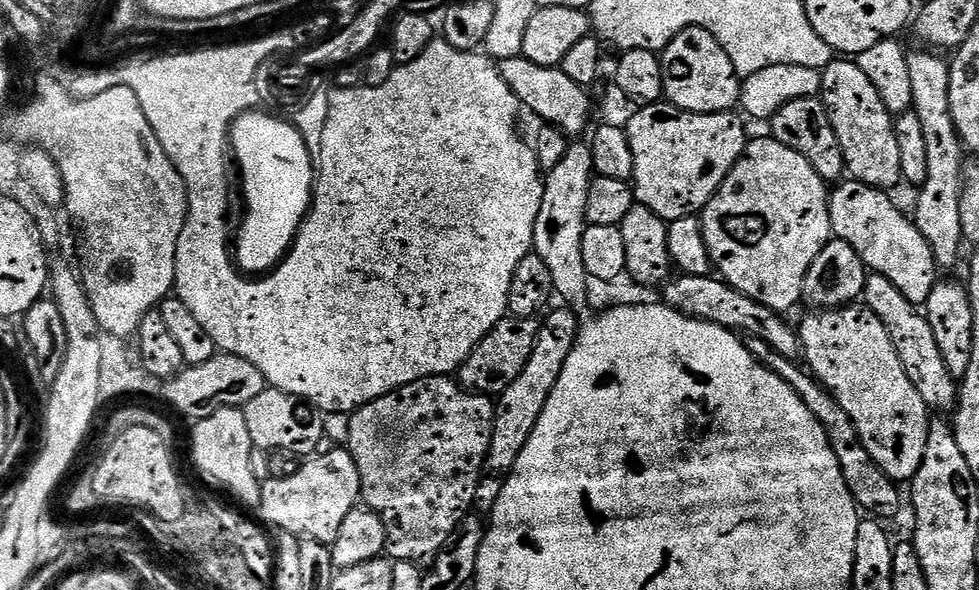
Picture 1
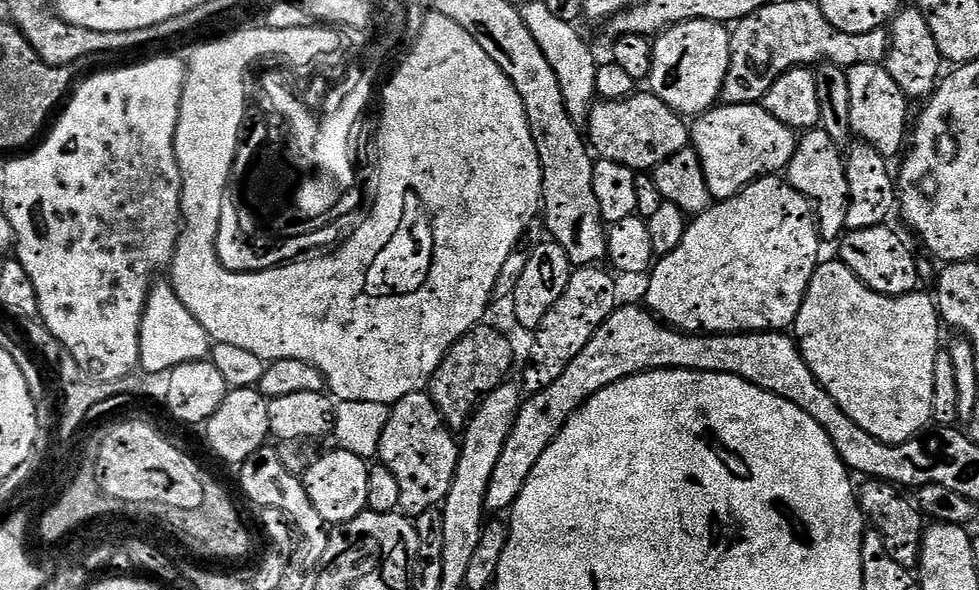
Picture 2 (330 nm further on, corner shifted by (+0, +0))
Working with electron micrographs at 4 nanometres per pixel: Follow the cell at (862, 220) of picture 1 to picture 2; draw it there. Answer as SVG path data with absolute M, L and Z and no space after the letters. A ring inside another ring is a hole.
M817 126L805 131L799 137L796 152L792 155L792 161L788 163L786 169L786 179L803 196L807 196L812 201L821 237L828 238L832 228L838 230L844 228L850 198L846 156L823 127Z

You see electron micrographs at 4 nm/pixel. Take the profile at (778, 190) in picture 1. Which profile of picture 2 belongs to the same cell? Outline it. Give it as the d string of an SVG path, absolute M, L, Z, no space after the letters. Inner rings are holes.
M783 175L761 176L753 184L748 184L737 196L713 203L705 212L701 212L689 223L686 234L678 245L678 250L661 256L655 261L647 277L647 280L649 279L647 307L655 312L665 324L678 328L682 332L707 334L710 332L775 332L791 329L795 325L796 315L802 306L804 296L808 293L810 278L816 273L817 264L821 263L820 243L822 243L822 237L812 201L789 184Z

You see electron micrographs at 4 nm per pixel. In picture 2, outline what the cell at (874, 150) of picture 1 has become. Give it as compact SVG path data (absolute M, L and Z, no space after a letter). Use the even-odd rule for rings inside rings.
M859 64L847 69L847 74L850 88L850 122L853 133L863 143L878 149L885 158L893 158L892 156L896 155L899 157L905 151L906 141L910 136L909 97L905 96L898 82L890 78L887 67L878 64Z

